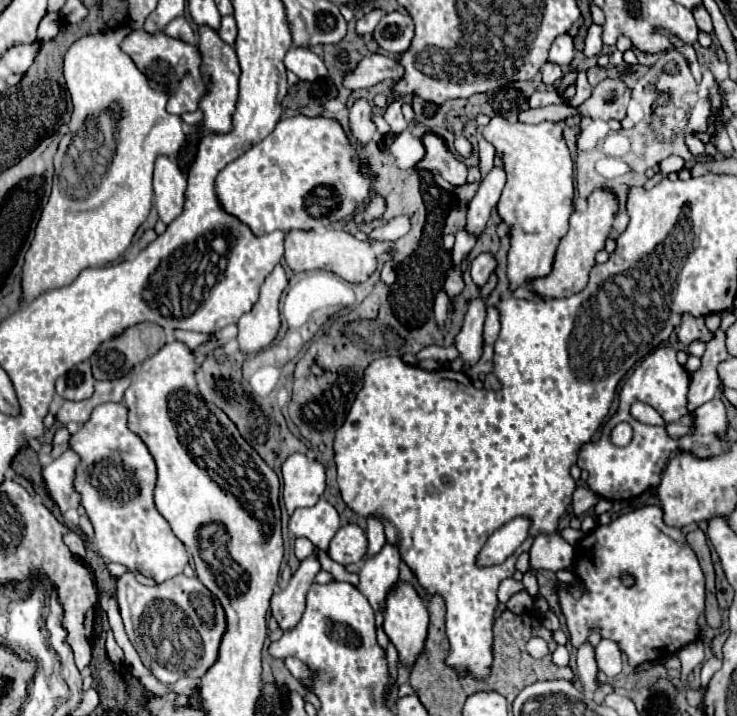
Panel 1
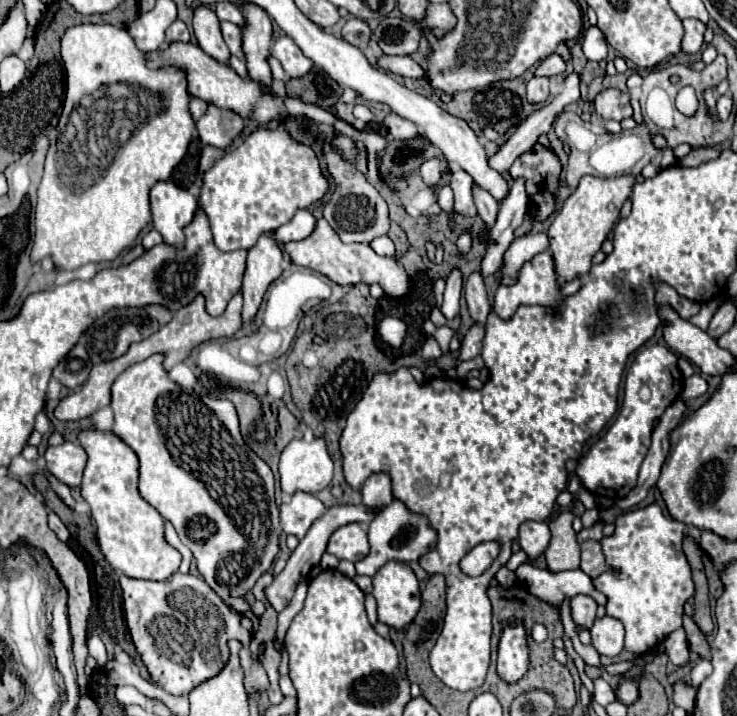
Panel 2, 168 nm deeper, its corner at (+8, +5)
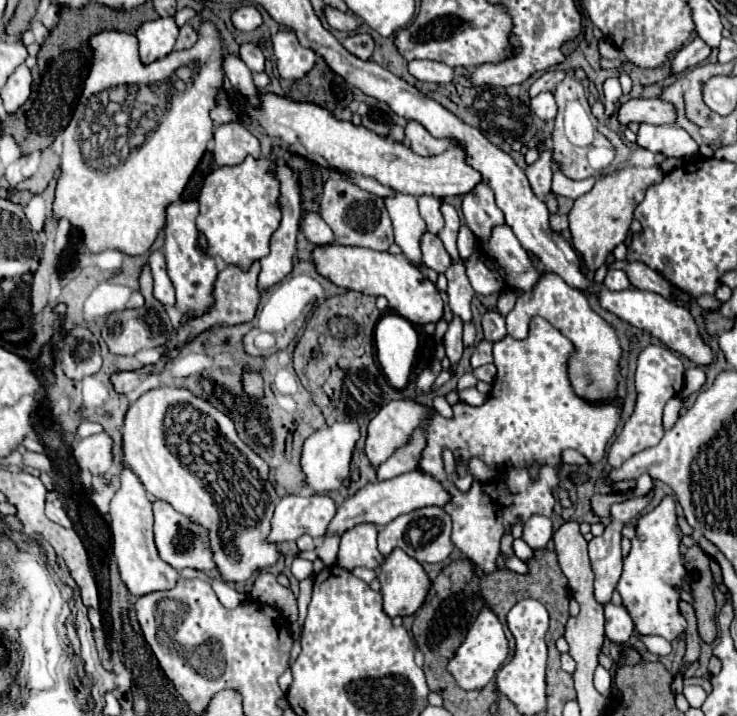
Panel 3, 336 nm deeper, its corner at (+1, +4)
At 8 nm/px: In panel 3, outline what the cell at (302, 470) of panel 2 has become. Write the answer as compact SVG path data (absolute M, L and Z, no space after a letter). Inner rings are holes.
M356 421L334 423L330 427L324 427L312 433L306 439L304 449L302 449L302 471L306 475L308 487L312 487L316 493L338 489L350 473L350 461L352 461L352 453L354 453L358 439L360 439L360 427Z

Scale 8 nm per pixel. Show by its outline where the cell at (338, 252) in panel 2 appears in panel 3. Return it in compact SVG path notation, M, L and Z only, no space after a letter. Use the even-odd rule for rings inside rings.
M324 245L316 247L312 255L316 269L320 275L328 277L332 283L344 289L352 289L364 295L384 295L394 311L398 311L404 319L416 325L426 325L426 323L438 323L444 315L444 303L440 297L440 291L436 285L420 273L418 267L408 265L408 259L400 255L390 255L390 253L380 253L372 249L352 249L352 247L342 247L342 245Z

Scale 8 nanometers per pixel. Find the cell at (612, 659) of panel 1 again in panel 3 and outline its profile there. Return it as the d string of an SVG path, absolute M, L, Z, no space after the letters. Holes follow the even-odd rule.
M608 601L604 605L604 615L606 615L606 637L614 643L628 643L634 625L624 605L616 605Z

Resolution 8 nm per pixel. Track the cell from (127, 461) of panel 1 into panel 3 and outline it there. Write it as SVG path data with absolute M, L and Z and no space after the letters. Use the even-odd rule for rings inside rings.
M122 469L120 475L120 489L116 491L114 499L110 501L110 513L112 513L112 541L114 541L114 559L120 569L122 581L132 593L132 597L142 597L154 591L168 591L176 587L176 571L160 561L154 545L154 533L152 533L152 501L148 499L144 487L140 485L140 479L128 469Z

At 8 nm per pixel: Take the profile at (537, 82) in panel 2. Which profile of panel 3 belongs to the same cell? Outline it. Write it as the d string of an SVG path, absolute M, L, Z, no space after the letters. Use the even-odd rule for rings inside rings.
M540 93L540 95L536 95L534 99L532 99L532 103L530 103L530 109L540 117L540 119L544 119L544 121L550 121L550 119L554 119L556 117L556 101L554 101L554 95L552 93Z

